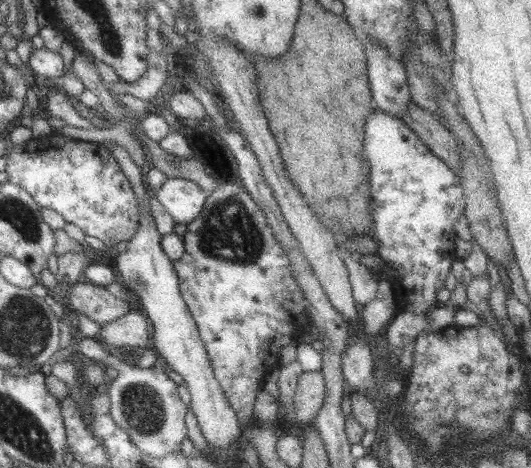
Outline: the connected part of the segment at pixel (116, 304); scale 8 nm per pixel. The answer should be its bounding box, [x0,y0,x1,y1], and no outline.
[68,281,129,326]

